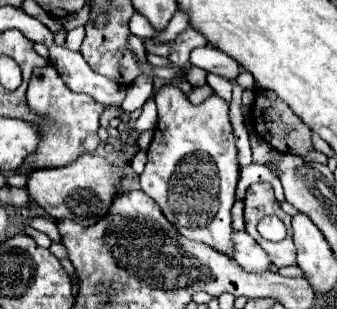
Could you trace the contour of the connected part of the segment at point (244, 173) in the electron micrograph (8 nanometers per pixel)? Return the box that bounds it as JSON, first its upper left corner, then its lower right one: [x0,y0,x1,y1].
[237,162,285,202]

